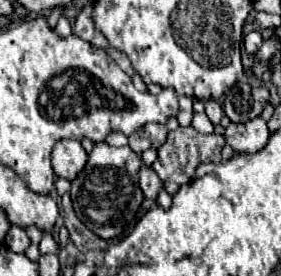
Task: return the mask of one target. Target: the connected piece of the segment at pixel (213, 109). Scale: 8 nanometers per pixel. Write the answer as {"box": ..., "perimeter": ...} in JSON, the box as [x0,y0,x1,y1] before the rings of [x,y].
{"box":[205,99,223,125],"perimeter":[[[215,99],[205,101],[205,113],[207,113],[207,117],[211,119],[213,125],[217,125],[221,121],[221,117],[223,117],[223,109],[221,109],[221,105]]]}

